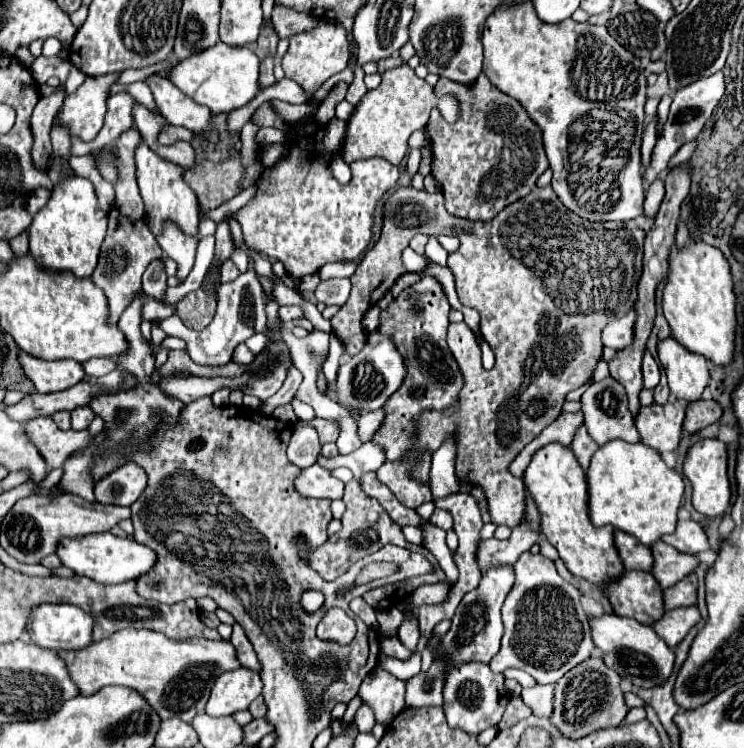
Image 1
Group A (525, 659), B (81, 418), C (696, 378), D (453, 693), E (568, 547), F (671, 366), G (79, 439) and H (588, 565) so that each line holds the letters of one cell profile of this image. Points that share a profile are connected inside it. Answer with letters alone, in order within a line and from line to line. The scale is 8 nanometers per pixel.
A
B
C F
D
E H
G

